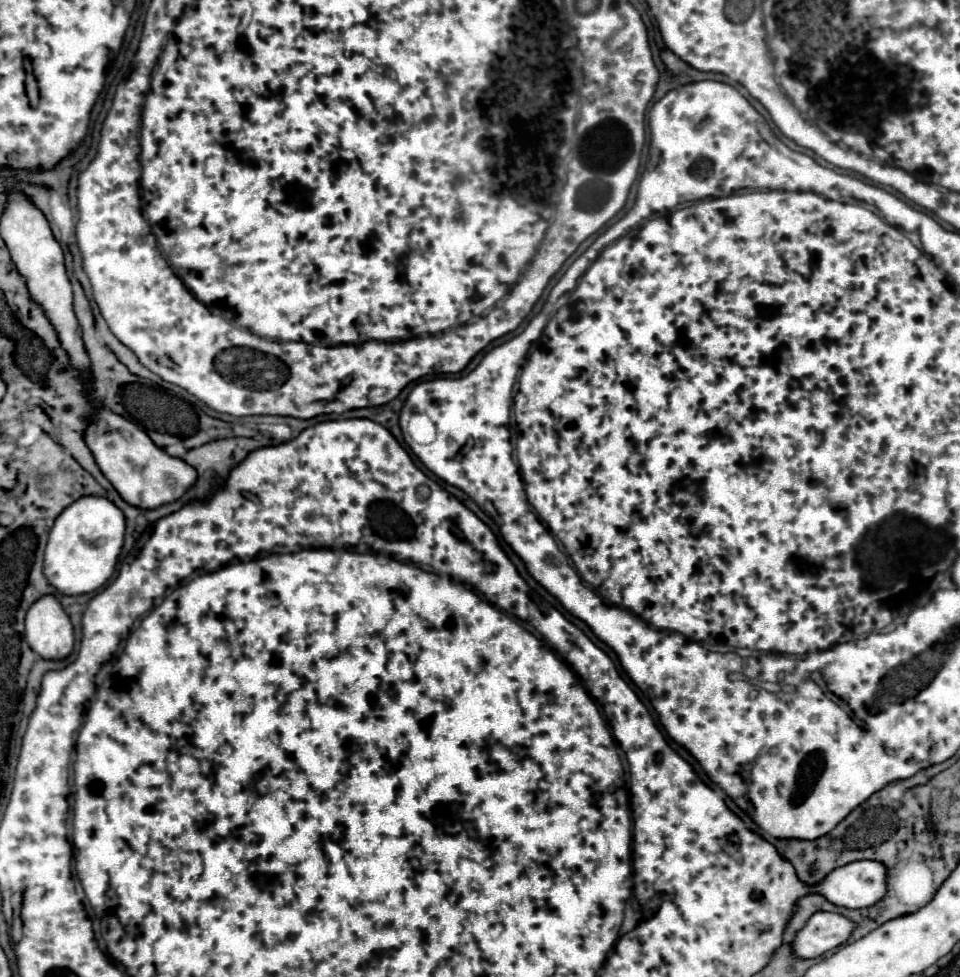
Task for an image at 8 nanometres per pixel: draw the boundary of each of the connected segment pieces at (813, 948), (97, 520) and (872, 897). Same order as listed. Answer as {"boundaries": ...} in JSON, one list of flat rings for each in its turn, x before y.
{"boundaries":[[[817,912,797,934,793,950,799,958,819,958,821,954,845,944,853,930,855,924,851,924,851,920,847,920,845,916]],[[81,496,67,506,49,532,45,550,45,574,63,594,87,594,103,586,117,564,125,534,123,512,105,496]],[[871,860,845,864,829,872,815,892,845,908,873,906,885,894,885,866]]]}

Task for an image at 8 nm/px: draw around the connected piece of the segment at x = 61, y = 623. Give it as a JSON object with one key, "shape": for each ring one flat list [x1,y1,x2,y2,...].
{"shape":[[41,596,25,616,25,638,43,658,63,660,71,654,75,636,73,626,55,596]]}

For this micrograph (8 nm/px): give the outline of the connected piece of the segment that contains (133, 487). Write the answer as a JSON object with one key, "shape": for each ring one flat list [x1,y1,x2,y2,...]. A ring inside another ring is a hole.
{"shape":[[99,412,99,416,87,424,87,448,91,448,99,470,111,480,121,498,137,508,159,508,161,504,173,502,181,498,197,478,189,464,165,454,153,444,143,428,123,416,115,416,115,412],[167,480,173,480,173,484]]}

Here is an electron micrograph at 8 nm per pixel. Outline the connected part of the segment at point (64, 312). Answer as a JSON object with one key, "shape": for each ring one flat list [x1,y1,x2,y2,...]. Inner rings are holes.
{"shape":[[11,196,9,206,5,208,1,218,1,238,5,240,19,274,25,278,31,300,35,300,35,304,43,308,43,314,51,320,51,324,55,324,59,342,63,344,63,348,67,348,67,356,71,356,71,368,79,368,79,372,87,376,87,350,83,348,83,332,73,312,73,290,65,274,63,250,53,238,47,218,23,196]]}

